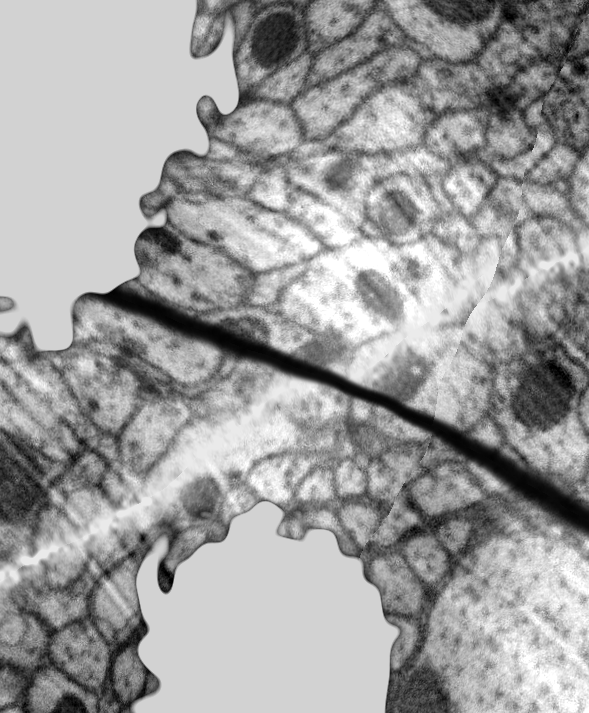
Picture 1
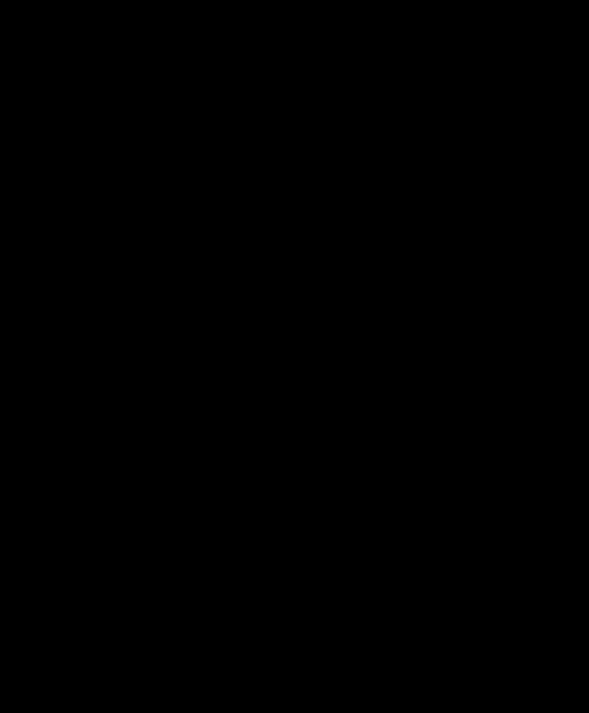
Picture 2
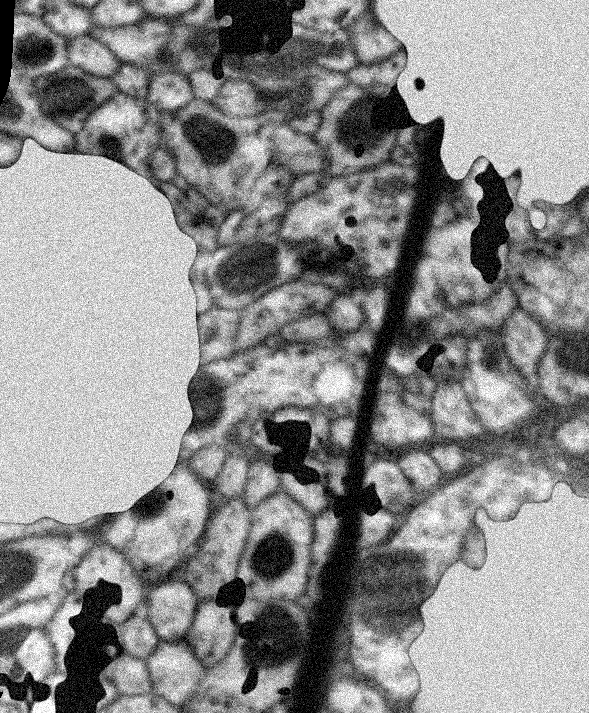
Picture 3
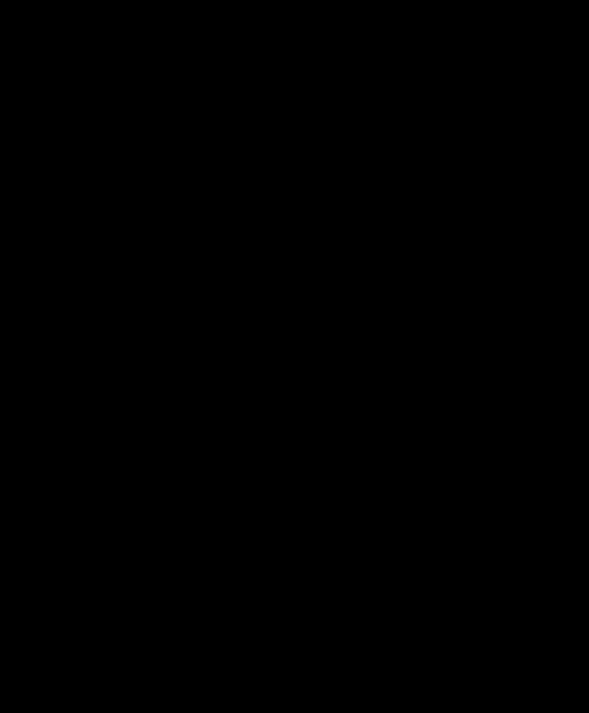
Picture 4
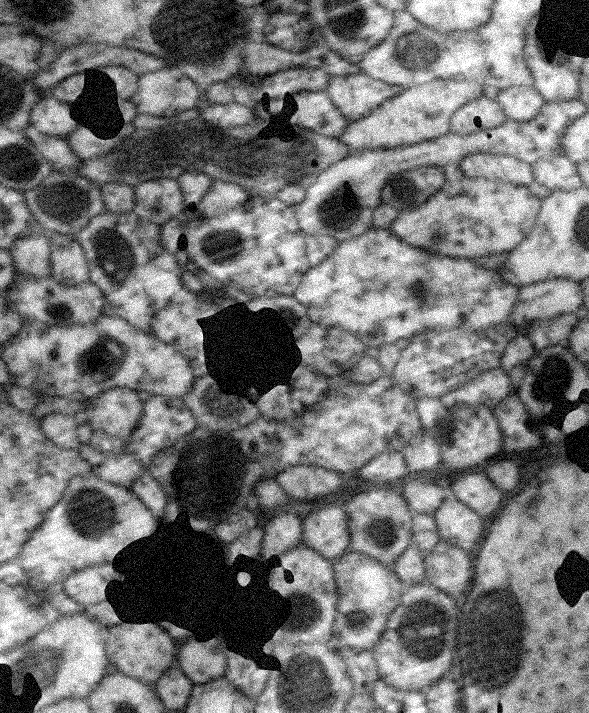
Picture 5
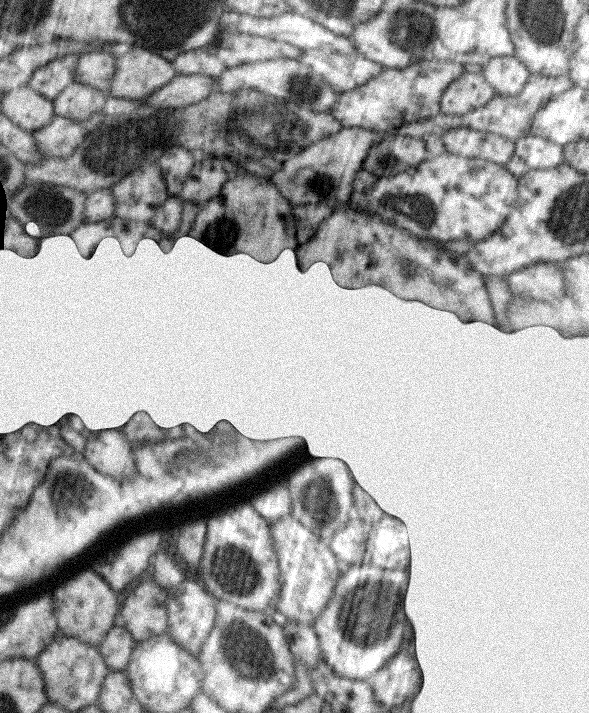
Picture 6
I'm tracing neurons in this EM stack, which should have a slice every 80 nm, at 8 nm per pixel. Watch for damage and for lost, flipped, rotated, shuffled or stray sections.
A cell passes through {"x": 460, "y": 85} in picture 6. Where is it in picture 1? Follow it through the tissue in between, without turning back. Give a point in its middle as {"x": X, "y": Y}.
{"x": 459, "y": 132}

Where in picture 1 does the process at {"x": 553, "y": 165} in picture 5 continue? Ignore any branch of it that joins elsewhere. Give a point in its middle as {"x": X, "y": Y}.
{"x": 510, "y": 207}

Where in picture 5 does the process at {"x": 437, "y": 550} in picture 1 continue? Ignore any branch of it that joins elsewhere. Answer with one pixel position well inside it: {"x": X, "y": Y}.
{"x": 474, "y": 490}

